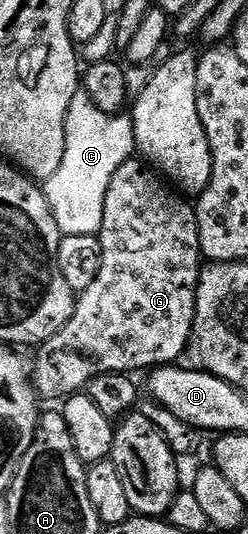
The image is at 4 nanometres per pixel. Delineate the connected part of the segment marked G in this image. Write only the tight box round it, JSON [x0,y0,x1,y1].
[32,158,204,401]

